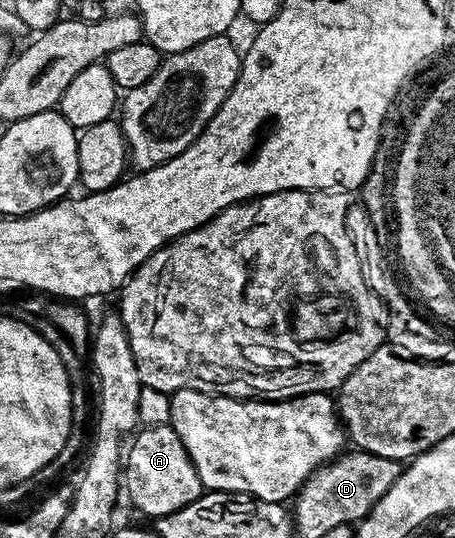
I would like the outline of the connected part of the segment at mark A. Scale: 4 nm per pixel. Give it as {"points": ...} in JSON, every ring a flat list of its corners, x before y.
{"points":[[146,426,139,429,133,438,134,443,131,446,129,443,124,458,124,490,130,493,135,508,147,514,147,519,153,520,168,512,176,512,203,494,204,487,194,461,188,456,180,436,176,436,173,426]]}

